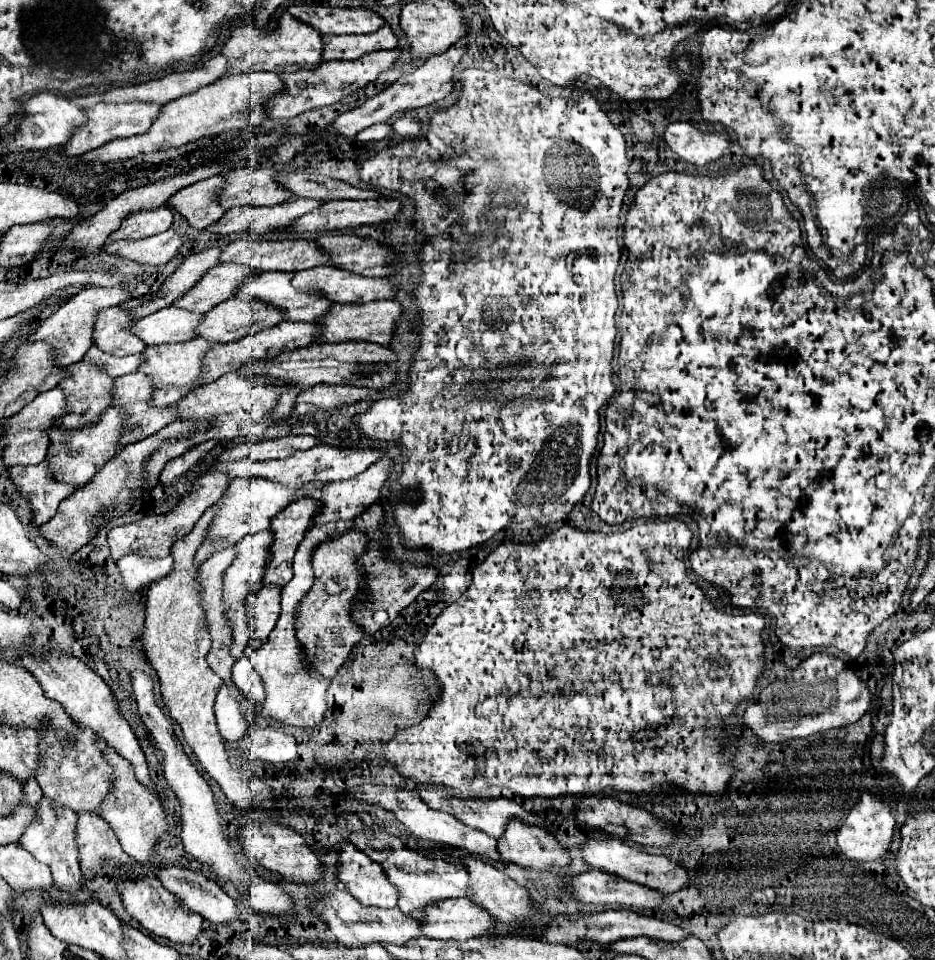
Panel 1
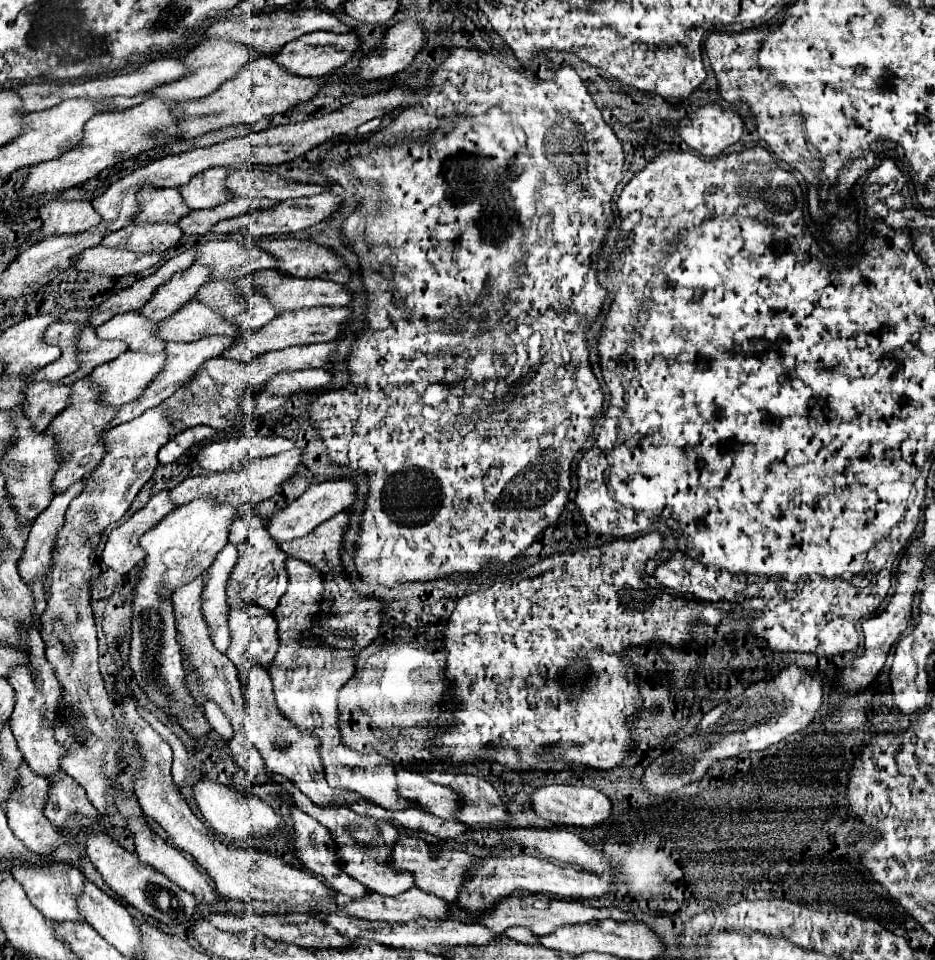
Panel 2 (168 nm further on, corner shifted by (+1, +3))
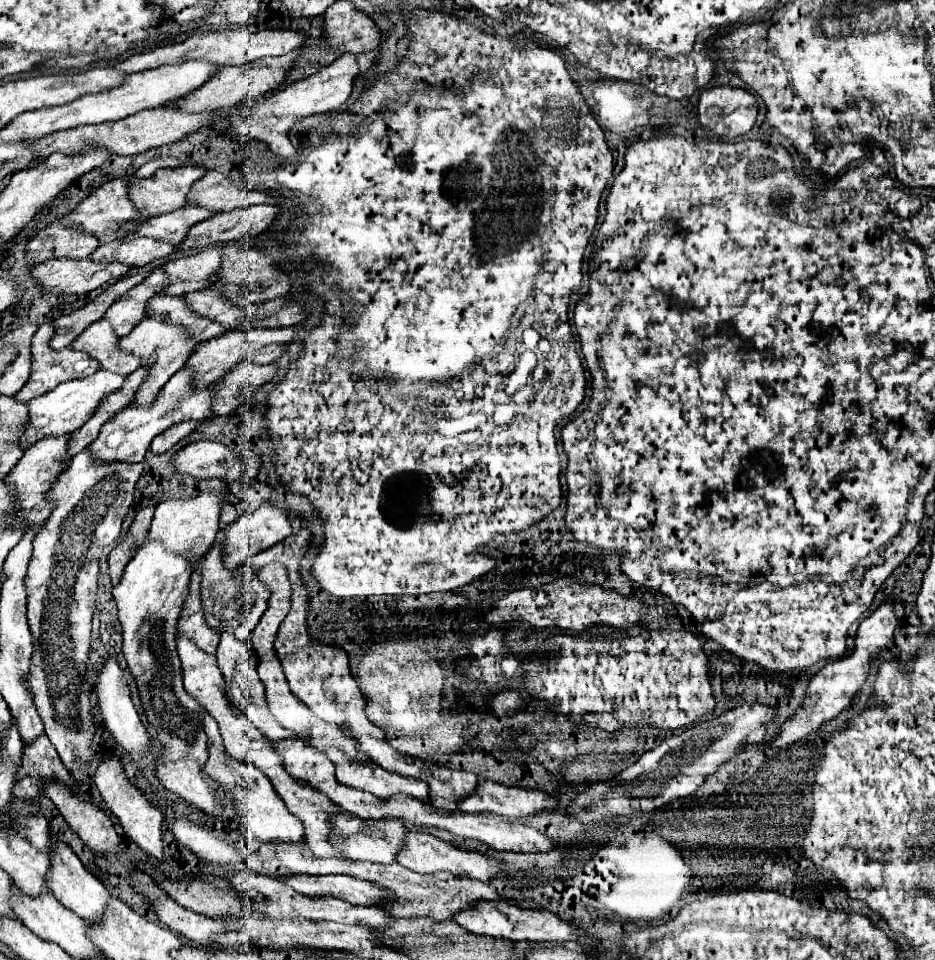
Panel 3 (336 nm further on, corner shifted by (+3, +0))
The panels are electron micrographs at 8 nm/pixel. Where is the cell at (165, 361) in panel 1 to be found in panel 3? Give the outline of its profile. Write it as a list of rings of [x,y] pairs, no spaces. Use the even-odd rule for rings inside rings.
[[[99,369],[91,377],[61,383],[47,395],[39,395],[39,397],[31,399],[29,401],[29,431],[25,431],[25,449],[29,449],[29,445],[37,443],[37,439],[45,439],[45,435],[65,435],[65,431],[79,429],[95,413],[101,399],[107,393],[117,391],[123,385],[123,381],[125,381],[123,375]]]

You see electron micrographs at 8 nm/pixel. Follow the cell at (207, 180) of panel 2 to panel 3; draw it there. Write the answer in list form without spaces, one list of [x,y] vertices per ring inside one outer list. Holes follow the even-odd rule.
[[[175,167],[173,171],[157,171],[153,179],[129,179],[129,199],[149,211],[149,217],[163,215],[187,205],[189,187],[205,175],[205,167]]]

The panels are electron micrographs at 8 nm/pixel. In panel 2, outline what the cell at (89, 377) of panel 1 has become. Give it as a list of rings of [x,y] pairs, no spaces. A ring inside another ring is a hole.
[[[39,380],[27,384],[25,394],[27,398],[23,402],[23,414],[31,418],[37,430],[45,430],[51,420],[69,406],[71,384],[61,384],[59,380]]]

